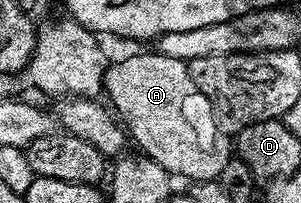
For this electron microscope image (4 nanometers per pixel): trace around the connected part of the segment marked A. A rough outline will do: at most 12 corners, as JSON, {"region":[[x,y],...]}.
{"region":[[113,60],[103,96],[127,136],[173,178],[214,181],[230,153],[184,108],[188,62]]}

